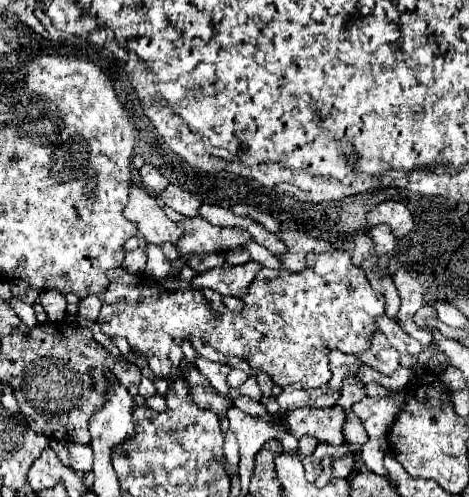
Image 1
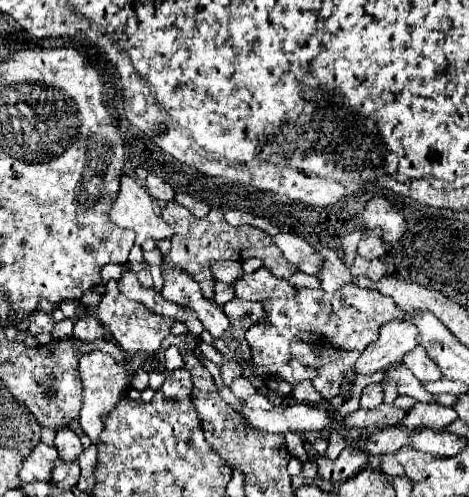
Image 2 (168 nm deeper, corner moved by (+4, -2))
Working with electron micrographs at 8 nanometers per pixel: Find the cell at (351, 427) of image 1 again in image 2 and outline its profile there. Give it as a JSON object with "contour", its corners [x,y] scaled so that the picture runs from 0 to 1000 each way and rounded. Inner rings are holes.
{"contour":[[[810,918],[810,926],[814,926],[814,950],[819,954],[827,954],[836,962],[861,954],[857,938],[849,938],[849,930],[840,930],[840,918]]]}

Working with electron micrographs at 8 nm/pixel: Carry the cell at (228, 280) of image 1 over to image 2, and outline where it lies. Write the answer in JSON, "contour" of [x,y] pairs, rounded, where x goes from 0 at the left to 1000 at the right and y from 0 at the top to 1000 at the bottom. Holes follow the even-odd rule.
{"contour":[[[554,539],[542,551],[520,551],[507,567],[499,567],[503,596],[533,608],[559,608],[571,600],[618,600],[631,592],[631,579],[610,563],[584,559],[571,543]]]}

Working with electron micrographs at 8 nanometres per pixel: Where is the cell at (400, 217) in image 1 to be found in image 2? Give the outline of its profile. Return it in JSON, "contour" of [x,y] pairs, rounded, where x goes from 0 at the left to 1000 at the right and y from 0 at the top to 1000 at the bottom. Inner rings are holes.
{"contour":[[[802,390],[780,406],[772,443],[776,459],[810,459],[810,475],[819,487],[849,487],[870,463],[861,431],[827,398]]]}

